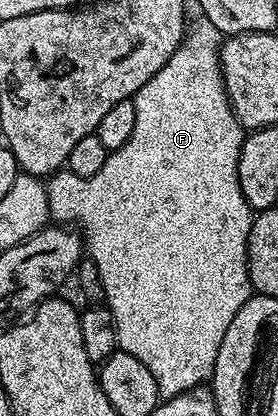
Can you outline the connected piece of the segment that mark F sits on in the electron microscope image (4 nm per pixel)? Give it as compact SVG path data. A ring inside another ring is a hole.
M199 16L197 20L189 22L186 35L176 47L172 59L168 59L168 63L164 63L164 67L160 67L160 71L156 71L156 75L152 75L152 79L148 79L148 83L144 83L144 87L140 87L140 91L134 94L132 100L136 107L136 127L132 127L128 143L124 143L124 147L119 149L109 150L104 159L104 167L100 167L96 175L74 177L74 185L57 185L54 179L46 181L51 218L58 223L69 223L80 230L85 252L89 260L94 262L98 277L102 280L104 305L114 317L117 348L132 355L132 359L140 359L140 363L144 363L144 367L152 371L152 379L156 379L158 395L162 399L175 397L198 385L206 385L213 378L220 343L224 343L224 335L228 332L232 319L236 319L236 311L240 311L240 307L244 307L244 303L252 295L246 244L248 231L254 222L254 213L244 199L244 191L240 191L238 178L244 130L232 111L222 78L220 53L224 34L216 31L216 27L212 27L206 17Z

